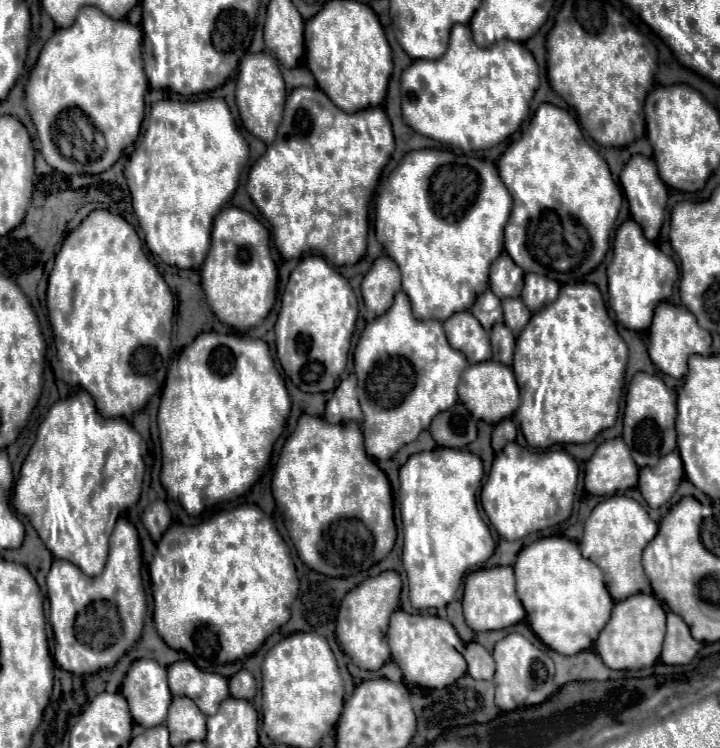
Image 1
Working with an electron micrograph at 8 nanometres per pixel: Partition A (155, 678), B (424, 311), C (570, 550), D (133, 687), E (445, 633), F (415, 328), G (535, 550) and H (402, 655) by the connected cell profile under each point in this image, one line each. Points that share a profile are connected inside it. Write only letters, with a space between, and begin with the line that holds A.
A D
B
C G
E H
F

